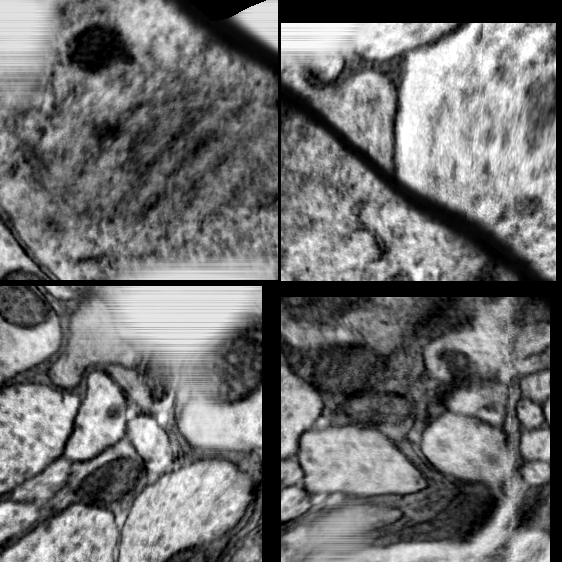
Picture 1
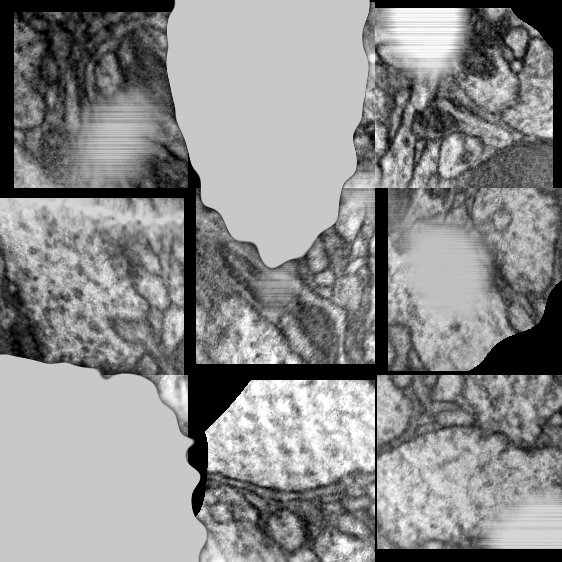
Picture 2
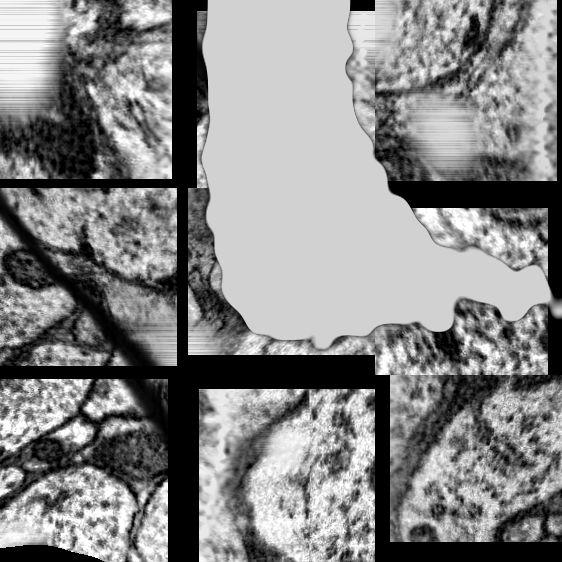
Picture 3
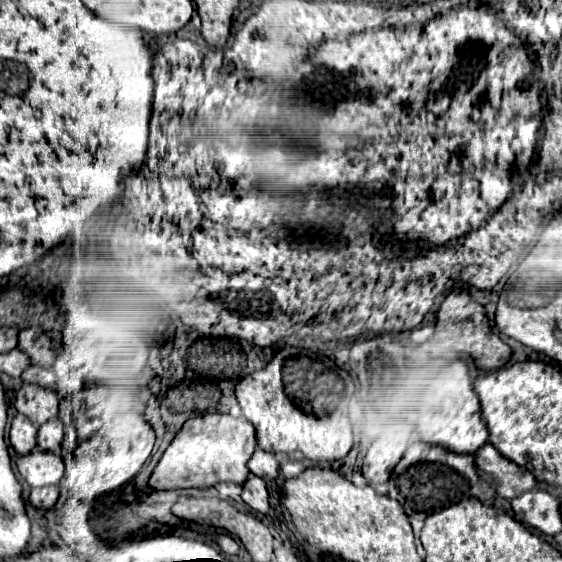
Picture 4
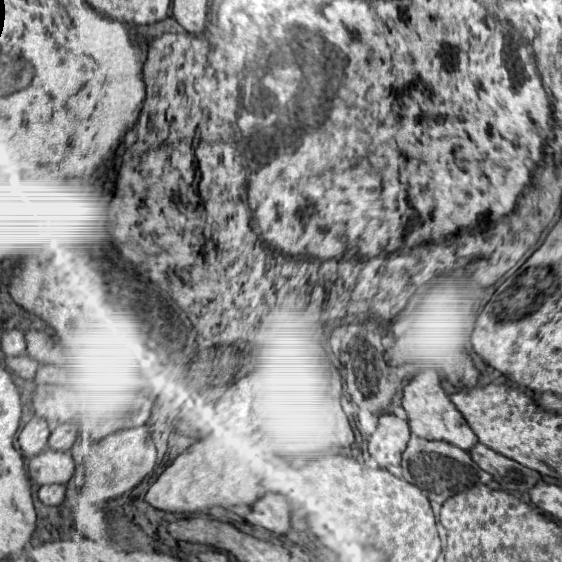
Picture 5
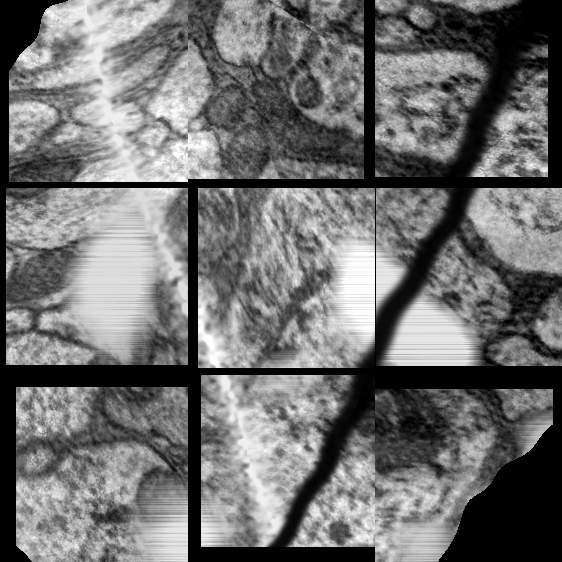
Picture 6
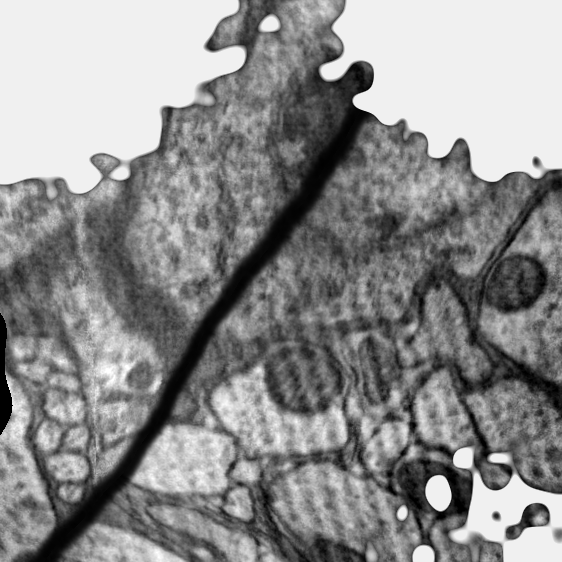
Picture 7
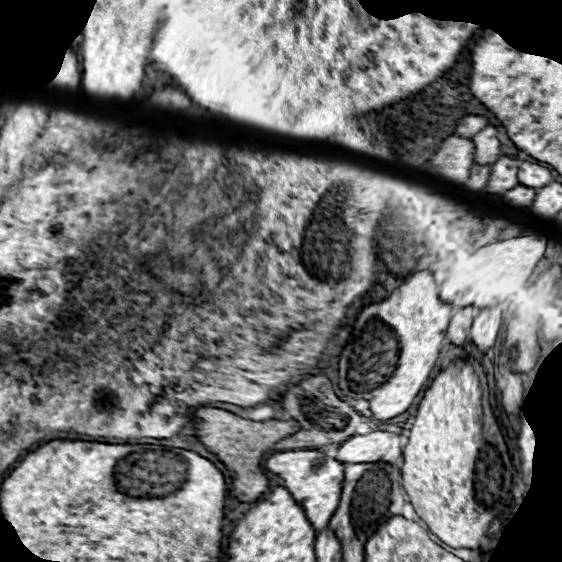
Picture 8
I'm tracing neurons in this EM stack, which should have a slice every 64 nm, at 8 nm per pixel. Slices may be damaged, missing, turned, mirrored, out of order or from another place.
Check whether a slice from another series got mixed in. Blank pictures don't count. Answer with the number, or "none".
2

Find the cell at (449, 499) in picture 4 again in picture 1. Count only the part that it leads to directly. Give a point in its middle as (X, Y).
(113, 480)

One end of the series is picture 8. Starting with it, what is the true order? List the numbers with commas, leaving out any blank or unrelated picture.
8, 1, 4, 7, 5, 6, 3

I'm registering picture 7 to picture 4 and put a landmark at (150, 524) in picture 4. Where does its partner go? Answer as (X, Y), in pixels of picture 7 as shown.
(125, 515)

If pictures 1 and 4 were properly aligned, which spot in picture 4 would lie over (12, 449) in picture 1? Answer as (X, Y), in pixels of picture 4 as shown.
(542, 431)

